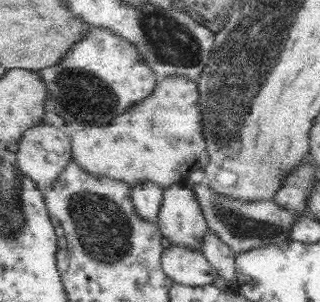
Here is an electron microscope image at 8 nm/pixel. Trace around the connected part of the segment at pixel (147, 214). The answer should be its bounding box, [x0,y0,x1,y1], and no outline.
[134,179,166,223]

